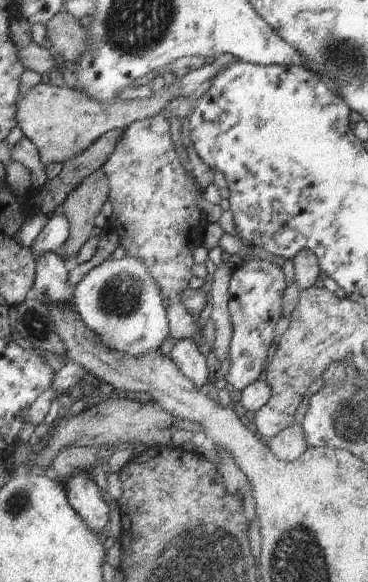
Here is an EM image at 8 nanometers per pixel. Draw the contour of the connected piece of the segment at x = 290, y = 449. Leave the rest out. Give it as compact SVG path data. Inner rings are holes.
M291 423L270 439L264 440L269 452L283 462L293 462L307 448L301 426Z

